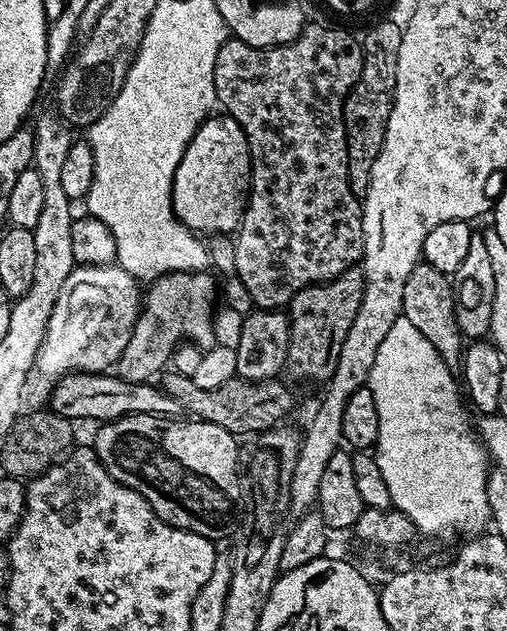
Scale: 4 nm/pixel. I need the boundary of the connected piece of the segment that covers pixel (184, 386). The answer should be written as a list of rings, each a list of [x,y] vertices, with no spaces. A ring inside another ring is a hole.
[[[176,373],[164,374],[161,386],[173,401],[177,401],[180,408],[188,416],[196,420],[221,425],[221,429],[229,429],[237,437],[254,436],[256,433],[269,431],[273,427],[280,426],[283,419],[295,407],[295,395],[282,382],[282,378],[266,379],[260,383],[251,383],[247,379],[238,377],[225,381],[218,389],[200,389],[193,382],[190,375]]]

